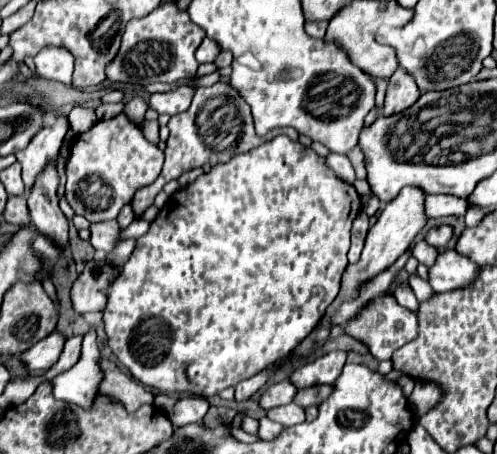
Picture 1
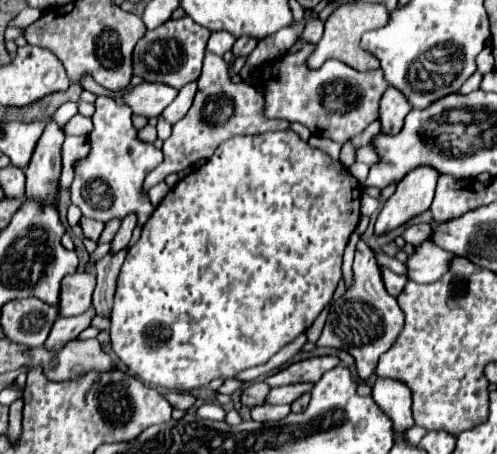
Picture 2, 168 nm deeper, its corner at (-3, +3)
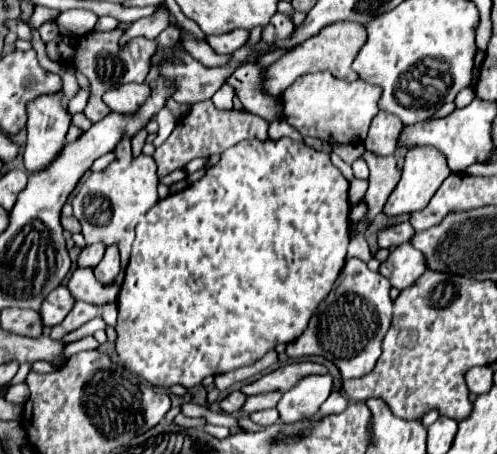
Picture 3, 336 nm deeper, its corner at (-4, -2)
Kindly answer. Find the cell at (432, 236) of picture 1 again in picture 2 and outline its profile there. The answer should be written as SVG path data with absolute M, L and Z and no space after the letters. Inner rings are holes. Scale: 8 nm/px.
M417 223L417 225L411 225L405 229L405 233L401 235L407 243L415 245L415 243L423 243L427 241L431 235L431 225L429 223Z

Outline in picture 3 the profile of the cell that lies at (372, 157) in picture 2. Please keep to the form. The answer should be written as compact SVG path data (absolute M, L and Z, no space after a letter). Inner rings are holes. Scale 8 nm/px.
M364 152L360 158L364 158L364 162L370 168L370 186L366 192L366 204L368 205L368 222L372 222L383 208L388 200L388 196L392 194L392 190L396 188L398 180L400 180L400 170L396 164L394 156L376 156L374 152Z

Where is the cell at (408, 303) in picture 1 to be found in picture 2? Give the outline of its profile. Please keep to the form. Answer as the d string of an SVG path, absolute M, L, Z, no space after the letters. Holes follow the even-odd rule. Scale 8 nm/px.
M389 269L383 271L383 281L385 281L387 291L389 291L389 294L393 295L393 297L397 297L397 293L399 293L399 291L403 289L403 285L407 283L407 279L405 279L403 275L395 275L395 273L389 271Z

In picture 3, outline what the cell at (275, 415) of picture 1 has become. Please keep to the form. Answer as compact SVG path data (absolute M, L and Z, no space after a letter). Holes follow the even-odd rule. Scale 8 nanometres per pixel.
M272 408L272 410L260 410L260 412L252 412L250 414L250 420L254 424L258 424L258 426L272 426L274 422L278 422L278 418L280 418L280 414L276 412L276 408Z

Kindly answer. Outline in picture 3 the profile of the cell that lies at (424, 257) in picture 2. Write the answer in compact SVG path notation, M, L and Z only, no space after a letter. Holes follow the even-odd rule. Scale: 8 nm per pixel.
M402 244L390 252L388 260L380 266L380 274L390 280L392 286L398 290L404 290L428 270L428 264L424 266L424 256L412 248L412 244Z

